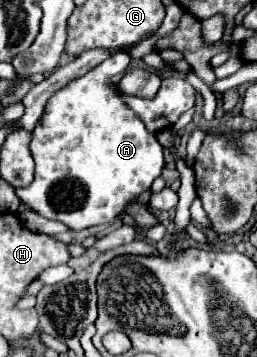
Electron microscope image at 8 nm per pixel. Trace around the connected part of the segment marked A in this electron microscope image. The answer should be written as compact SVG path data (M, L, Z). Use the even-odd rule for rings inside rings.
M128 54L110 56L106 62L90 70L84 78L70 82L66 88L58 90L46 102L46 110L38 120L38 126L34 128L30 140L30 152L36 162L34 182L22 190L16 190L20 200L26 202L34 212L52 220L60 220L72 230L108 224L124 210L130 200L148 190L152 182L162 174L164 152L160 142L156 140L156 134L148 132L138 116L134 116L134 112L124 106L124 102L110 88L112 78L126 72L128 64Z

